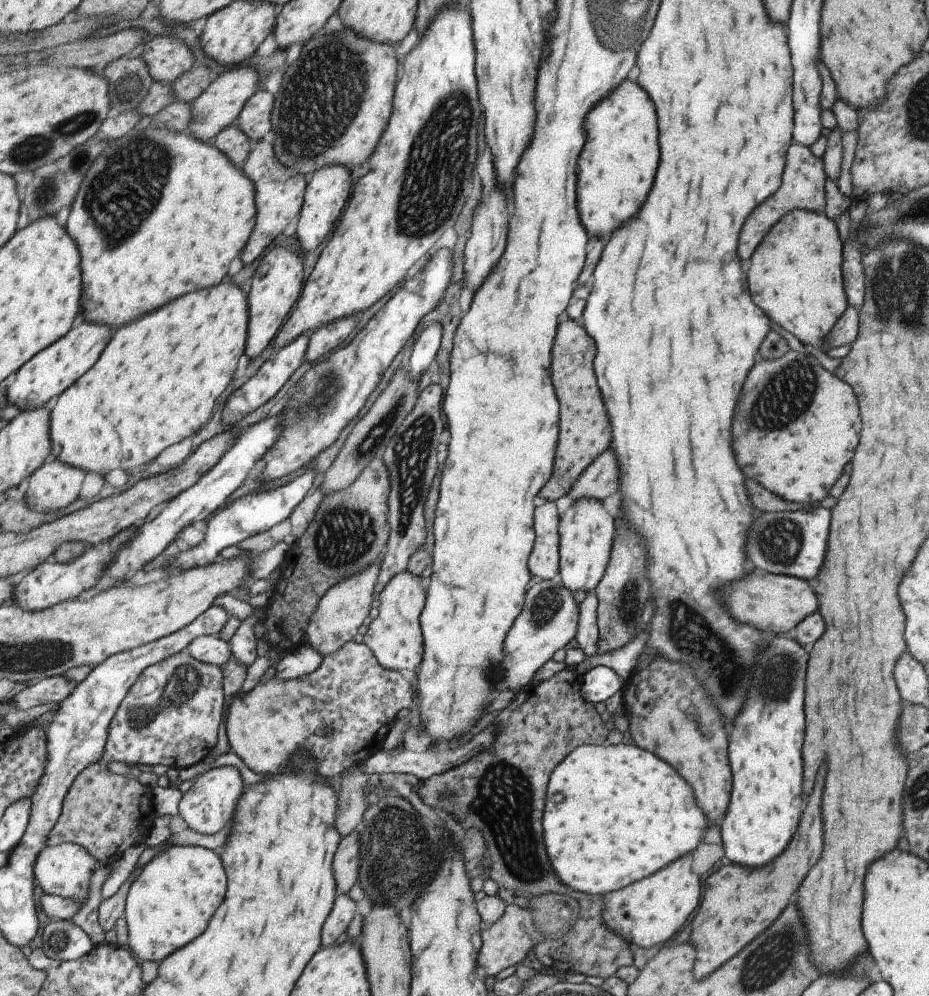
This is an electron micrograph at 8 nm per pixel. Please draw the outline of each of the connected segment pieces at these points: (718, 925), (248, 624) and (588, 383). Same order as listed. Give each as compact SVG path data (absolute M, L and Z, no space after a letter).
M823 764L815 774L813 790L807 798L807 804L801 812L799 826L787 848L771 860L771 864L761 868L745 868L737 864L725 864L717 872L713 872L703 886L701 902L697 906L697 914L691 922L691 944L695 946L695 964L693 976L699 980L737 954L749 940L753 940L759 932L763 932L787 906L789 896L801 884L807 868L815 864L821 852L821 778L825 776Z
M257 608L253 616L243 620L241 627L229 643L235 660L239 664L245 664L245 668L251 668L251 664L259 658L257 656L257 636L255 636L254 625L262 621L262 608Z
M573 320L559 322L555 342L553 342L553 352L551 352L551 384L555 388L557 398L563 402L563 408L567 410L563 410L565 426L559 428L551 476L547 484L539 490L539 496L545 498L545 501L554 502L565 496L571 484L577 480L577 476L593 462L597 454L601 454L609 446L611 426L601 402L601 394L595 384L593 368L591 368L593 354L595 354L595 344L577 322Z

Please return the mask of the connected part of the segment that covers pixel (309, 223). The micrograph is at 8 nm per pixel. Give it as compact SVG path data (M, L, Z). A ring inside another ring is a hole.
M325 166L321 168L315 175L309 178L309 184L305 196L303 210L299 219L299 242L303 246L303 250L313 252L319 248L319 244L325 242L325 238L331 234L333 226L339 222L339 218L343 216L345 204L349 200L351 188L353 188L353 180L351 180L351 172L347 168L339 166Z

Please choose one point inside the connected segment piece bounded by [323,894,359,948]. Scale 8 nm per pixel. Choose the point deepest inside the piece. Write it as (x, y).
(346, 909)

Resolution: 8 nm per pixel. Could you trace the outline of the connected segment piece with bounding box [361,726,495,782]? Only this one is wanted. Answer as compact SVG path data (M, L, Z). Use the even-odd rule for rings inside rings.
M489 726L479 732L479 734L475 734L475 736L469 738L463 747L456 749L448 749L445 743L440 743L437 746L437 750L427 749L423 752L415 753L402 749L395 756L389 756L387 753L379 750L365 760L361 766L363 766L363 772L365 774L369 774L374 778L382 773L405 773L413 774L420 781L425 782L428 778L437 776L437 774L446 772L455 766L459 766L469 760L469 758L475 756L478 752L488 749L488 746L491 746L491 742L493 742L493 736L495 736L495 728Z

